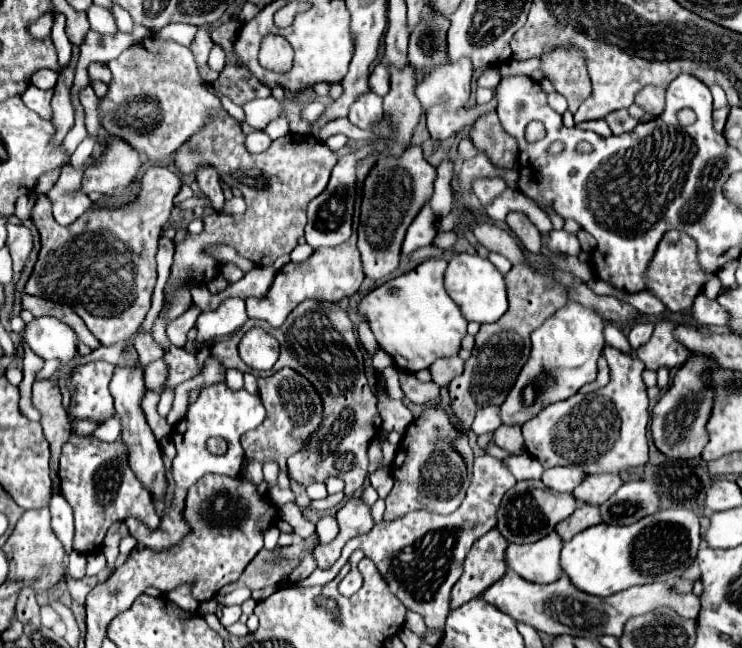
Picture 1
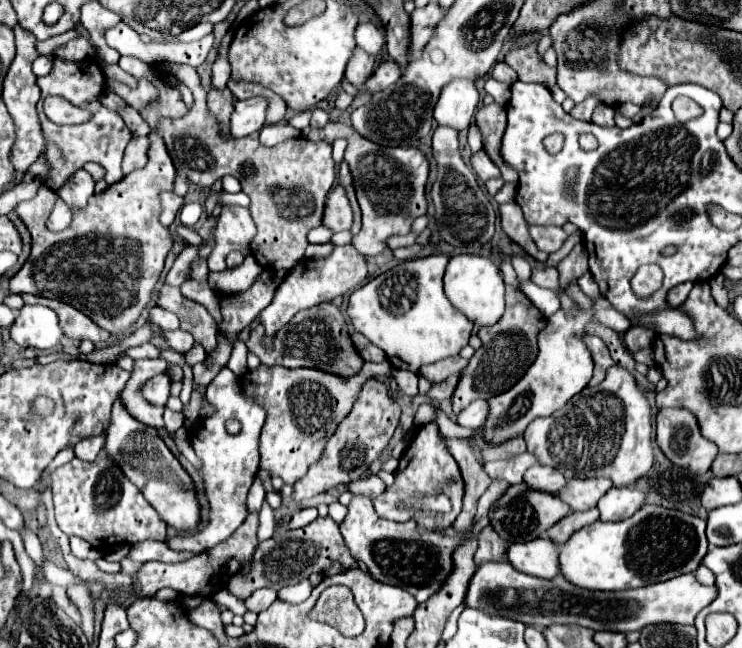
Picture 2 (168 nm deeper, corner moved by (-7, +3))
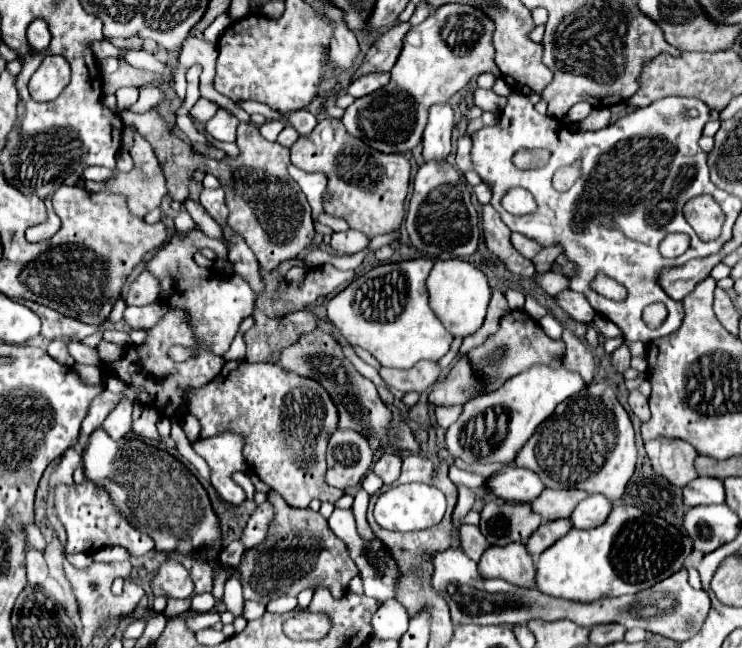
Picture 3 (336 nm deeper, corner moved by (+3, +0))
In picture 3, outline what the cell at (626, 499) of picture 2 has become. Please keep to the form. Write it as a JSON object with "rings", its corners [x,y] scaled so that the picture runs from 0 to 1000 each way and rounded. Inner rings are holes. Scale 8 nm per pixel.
{"rings":[[[795,762],[792,769],[779,778],[768,796],[771,815],[779,818],[795,818],[801,812],[809,812],[817,796],[825,790],[825,778],[811,762]]]}

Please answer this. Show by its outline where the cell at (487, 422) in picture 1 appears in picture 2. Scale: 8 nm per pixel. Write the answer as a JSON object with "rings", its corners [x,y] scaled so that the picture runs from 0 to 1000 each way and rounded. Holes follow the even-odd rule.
{"rings":[[[639,619],[636,625],[631,625],[631,631],[625,631],[617,640],[617,653],[623,659],[636,659],[636,662],[650,662],[652,650],[658,647],[658,622],[655,619]]]}

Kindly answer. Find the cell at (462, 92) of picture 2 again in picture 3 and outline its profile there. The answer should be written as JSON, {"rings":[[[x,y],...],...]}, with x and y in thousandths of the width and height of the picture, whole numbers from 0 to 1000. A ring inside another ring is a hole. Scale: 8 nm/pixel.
{"rings":[[[590,160],[580,167],[577,191],[571,201],[571,216],[569,216],[569,244],[585,247],[585,250],[601,250],[606,238],[606,213],[609,213],[609,198],[615,191],[612,170],[604,160]]]}

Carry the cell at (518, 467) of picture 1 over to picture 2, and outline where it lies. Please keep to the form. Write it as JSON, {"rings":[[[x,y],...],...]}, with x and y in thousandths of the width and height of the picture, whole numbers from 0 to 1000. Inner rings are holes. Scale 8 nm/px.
{"rings":[[[701,699],[687,708],[658,711],[658,715],[652,715],[652,724],[655,724],[655,730],[660,730],[660,736],[682,739],[690,748],[690,745],[701,745],[706,739],[709,724],[714,724],[720,718],[725,718],[725,708],[720,702]]]}

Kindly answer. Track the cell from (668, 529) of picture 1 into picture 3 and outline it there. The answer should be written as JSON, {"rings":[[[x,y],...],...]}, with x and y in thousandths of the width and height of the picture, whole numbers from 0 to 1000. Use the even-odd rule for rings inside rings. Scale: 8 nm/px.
{"rings":[[[827,781],[814,809],[798,818],[768,818],[757,833],[747,836],[722,864],[722,907],[739,920],[774,926],[774,929],[801,929],[809,923],[830,923],[841,917],[860,917],[898,889],[906,889],[922,873],[925,858],[933,852],[930,830],[914,821],[906,809],[887,796],[873,796],[854,781]]]}

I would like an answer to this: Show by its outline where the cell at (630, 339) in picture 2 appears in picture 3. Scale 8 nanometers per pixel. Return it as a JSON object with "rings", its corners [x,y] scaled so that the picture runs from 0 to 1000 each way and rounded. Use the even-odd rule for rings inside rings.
{"rings":[[[836,534],[830,543],[822,549],[822,562],[830,568],[830,577],[841,577],[844,568],[849,568],[849,543],[844,534]]]}

